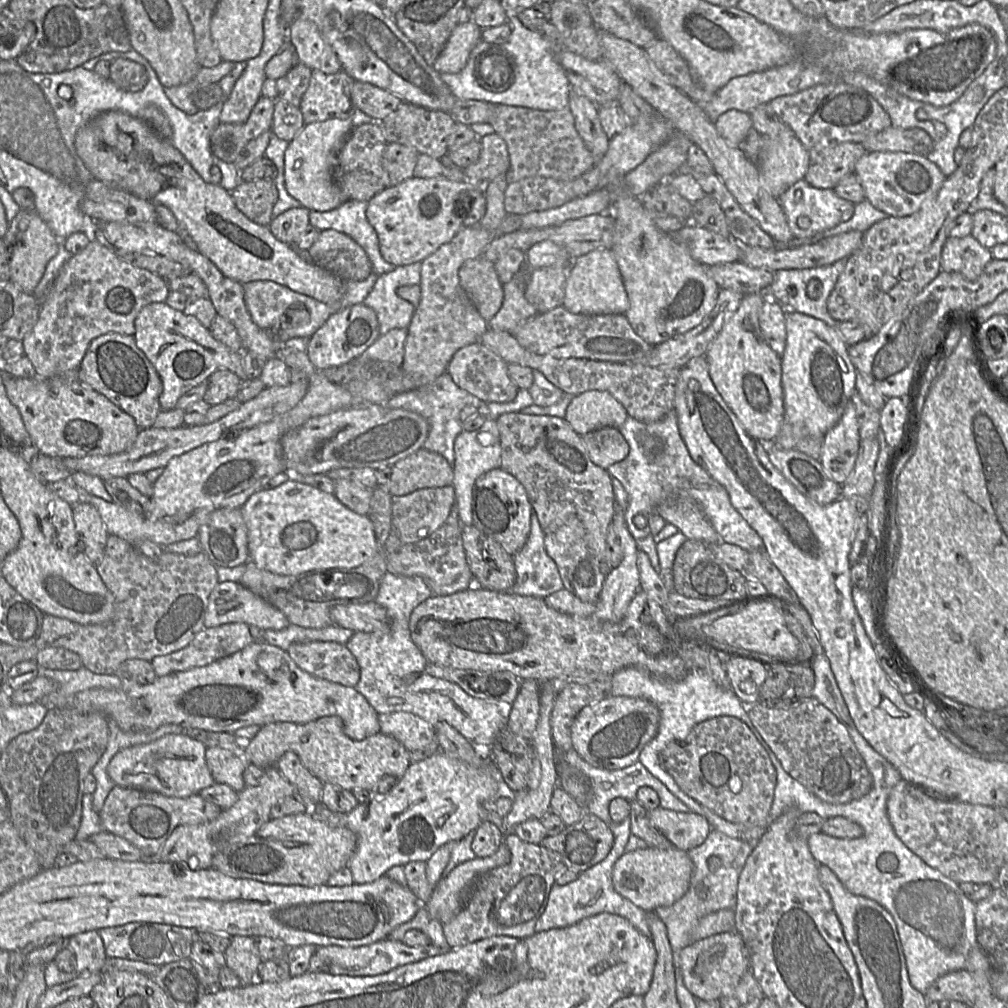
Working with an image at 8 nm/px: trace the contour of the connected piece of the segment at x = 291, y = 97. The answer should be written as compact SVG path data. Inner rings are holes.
M296 63L283 77L276 80L277 97L299 107L311 78L312 69Z

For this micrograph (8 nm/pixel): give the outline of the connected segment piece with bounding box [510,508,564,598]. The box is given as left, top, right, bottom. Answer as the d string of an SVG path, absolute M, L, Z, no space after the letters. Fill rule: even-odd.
M532 508L531 528L524 547L513 556L516 580L511 592L545 598L564 588L554 560L547 554L543 531Z

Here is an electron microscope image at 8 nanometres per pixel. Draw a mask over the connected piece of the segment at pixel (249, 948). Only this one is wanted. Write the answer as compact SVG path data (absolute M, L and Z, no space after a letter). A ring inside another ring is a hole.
M231 937L224 955L226 966L239 978L241 985L250 985L258 979L258 971L263 961L253 937Z

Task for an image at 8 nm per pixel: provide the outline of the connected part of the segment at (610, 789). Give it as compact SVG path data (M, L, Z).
M571 748L566 752L557 751L557 760L565 760L572 767L577 768L587 779L590 785L590 798L585 805L585 810L596 815L610 826L612 823L609 815L609 804L615 798L624 798L628 801L636 800L637 791L640 787L653 788L659 796L659 807L676 812L689 812L690 809L678 799L658 778L654 777L639 761L619 770L605 770L596 768L584 761L579 754Z

